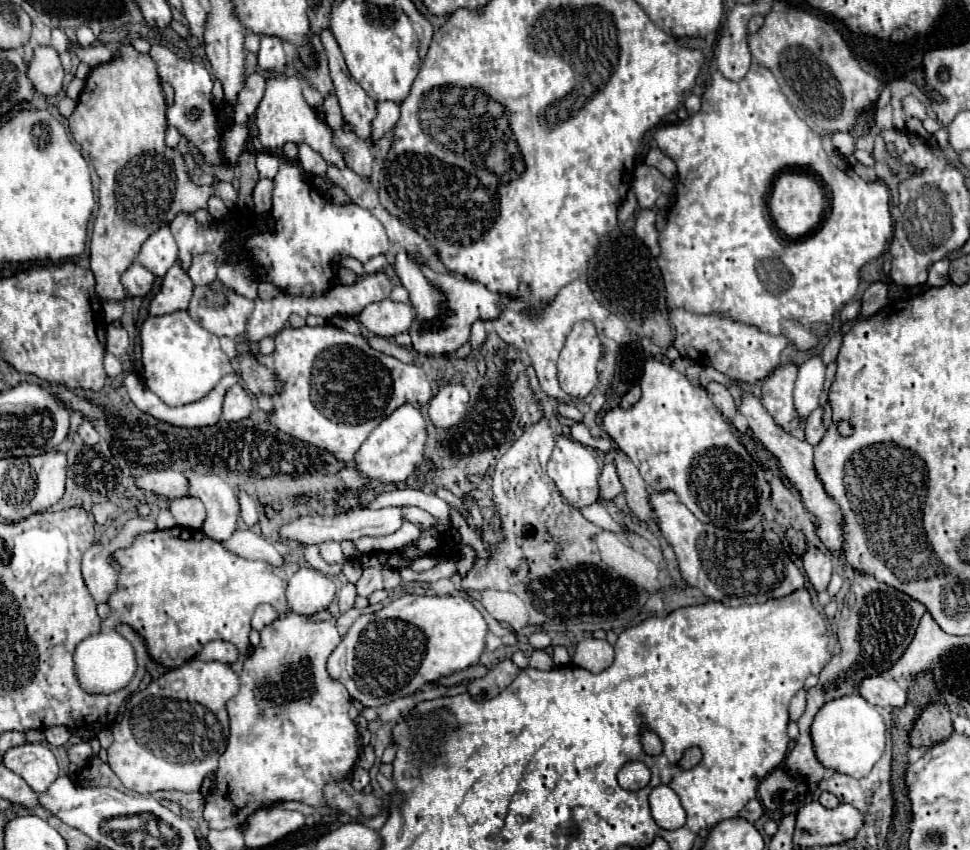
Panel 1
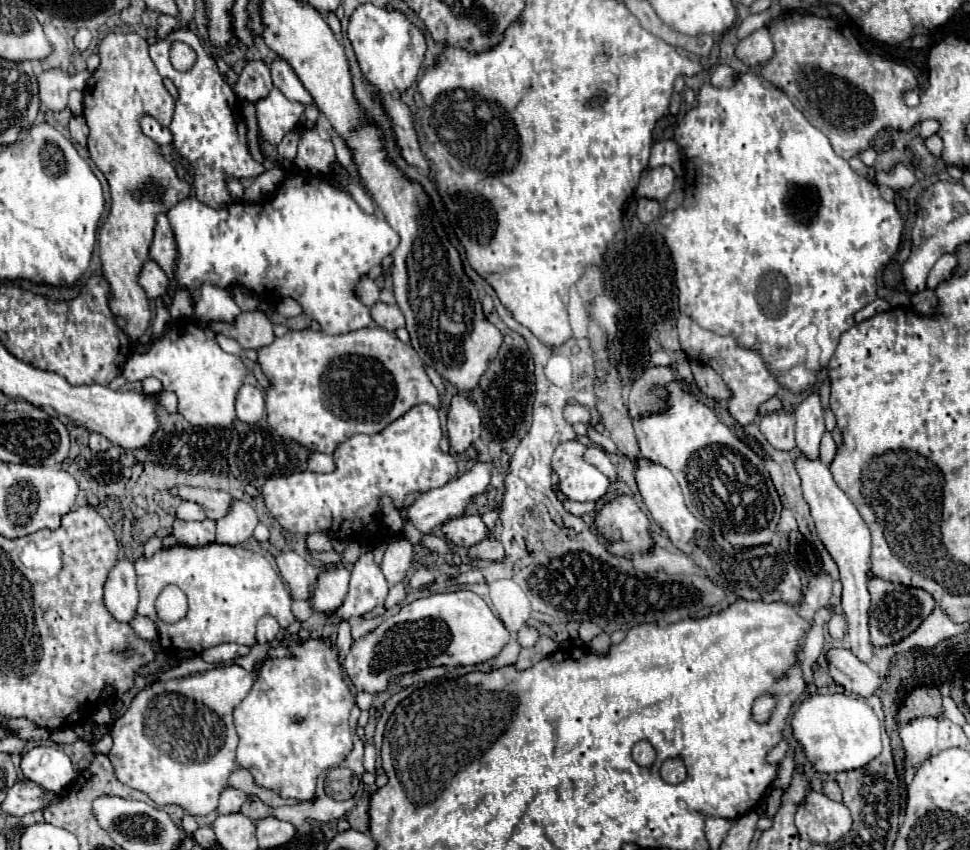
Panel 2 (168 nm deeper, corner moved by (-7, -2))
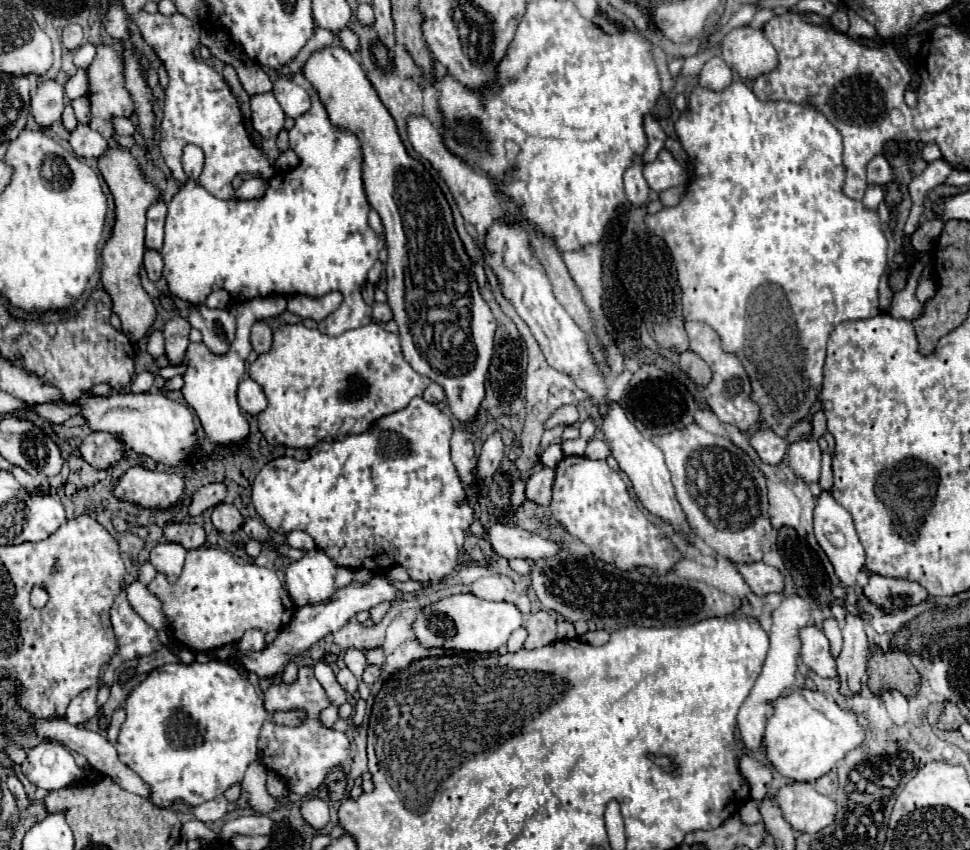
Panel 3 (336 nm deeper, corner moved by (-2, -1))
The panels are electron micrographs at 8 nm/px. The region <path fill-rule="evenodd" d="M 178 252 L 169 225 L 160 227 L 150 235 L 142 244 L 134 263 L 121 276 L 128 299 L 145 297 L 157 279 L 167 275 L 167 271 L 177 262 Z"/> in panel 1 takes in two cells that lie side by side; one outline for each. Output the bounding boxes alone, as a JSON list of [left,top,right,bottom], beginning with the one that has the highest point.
[[136,225,178,280],[121,260,157,299]]

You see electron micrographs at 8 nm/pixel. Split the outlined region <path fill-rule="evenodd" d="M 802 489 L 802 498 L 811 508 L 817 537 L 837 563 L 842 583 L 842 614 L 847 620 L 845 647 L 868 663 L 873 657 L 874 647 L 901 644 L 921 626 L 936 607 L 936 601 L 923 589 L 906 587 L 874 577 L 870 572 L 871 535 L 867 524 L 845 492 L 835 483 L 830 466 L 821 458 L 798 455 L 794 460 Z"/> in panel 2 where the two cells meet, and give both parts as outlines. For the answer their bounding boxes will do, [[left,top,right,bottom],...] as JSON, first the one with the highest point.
[[794,455,873,663],[868,575,936,647]]

